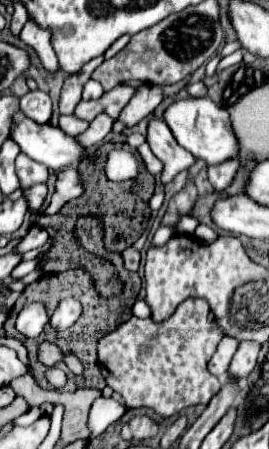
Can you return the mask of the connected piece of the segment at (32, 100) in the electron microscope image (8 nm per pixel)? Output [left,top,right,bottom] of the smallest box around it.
[20,90,52,124]

